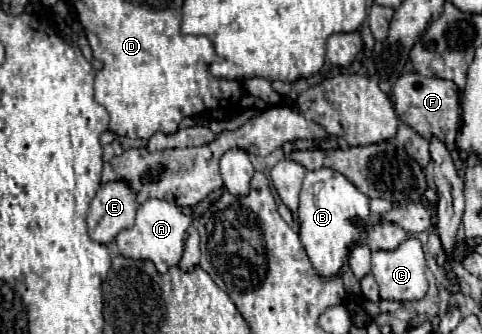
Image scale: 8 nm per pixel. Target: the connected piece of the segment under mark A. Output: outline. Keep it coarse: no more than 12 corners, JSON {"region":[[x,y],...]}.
{"region":[[164,200],[138,206],[122,256],[178,266],[192,218]]}

